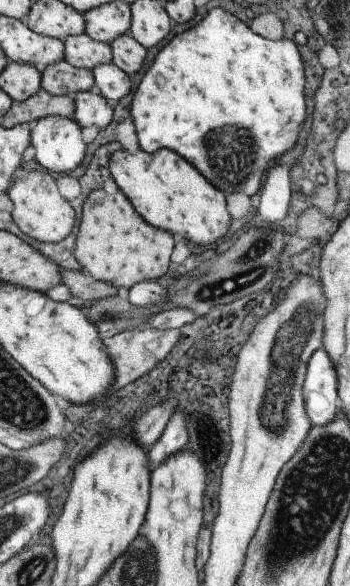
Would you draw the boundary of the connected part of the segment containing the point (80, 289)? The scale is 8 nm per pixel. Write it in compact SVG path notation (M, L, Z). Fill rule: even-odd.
M63 270L61 277L62 283L71 290L72 296L81 301L94 301L123 293L122 289L110 283L93 279L84 270Z

